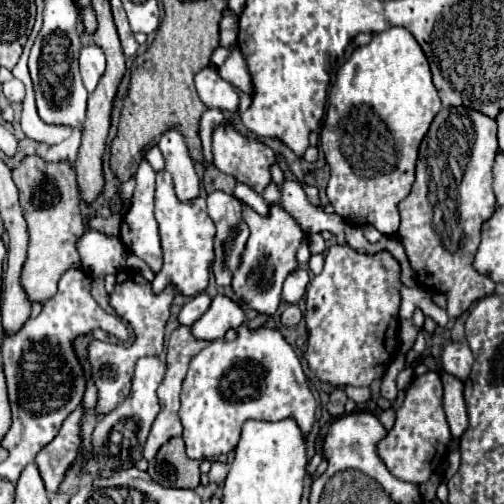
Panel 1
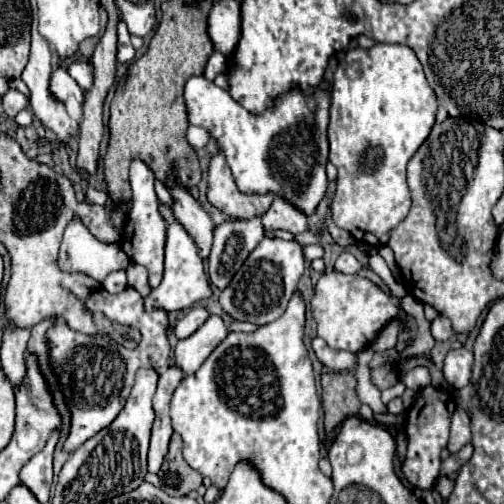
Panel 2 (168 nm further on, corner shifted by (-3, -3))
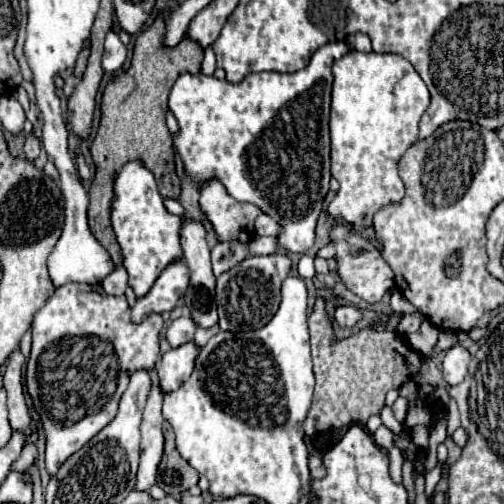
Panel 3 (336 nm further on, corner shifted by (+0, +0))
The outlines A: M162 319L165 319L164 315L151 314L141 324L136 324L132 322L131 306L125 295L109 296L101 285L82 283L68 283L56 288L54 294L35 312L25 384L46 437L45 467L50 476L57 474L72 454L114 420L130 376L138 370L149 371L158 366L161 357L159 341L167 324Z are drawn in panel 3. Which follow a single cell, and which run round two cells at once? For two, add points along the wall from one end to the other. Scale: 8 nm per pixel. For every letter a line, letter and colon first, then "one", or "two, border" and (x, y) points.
A: one

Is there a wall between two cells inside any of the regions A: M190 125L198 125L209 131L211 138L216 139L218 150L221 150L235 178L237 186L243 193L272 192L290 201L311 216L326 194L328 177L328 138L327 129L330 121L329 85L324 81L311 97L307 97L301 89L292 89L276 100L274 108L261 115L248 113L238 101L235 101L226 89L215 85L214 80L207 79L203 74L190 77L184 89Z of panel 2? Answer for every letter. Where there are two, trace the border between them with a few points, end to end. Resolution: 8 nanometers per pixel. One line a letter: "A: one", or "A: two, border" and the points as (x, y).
A: one

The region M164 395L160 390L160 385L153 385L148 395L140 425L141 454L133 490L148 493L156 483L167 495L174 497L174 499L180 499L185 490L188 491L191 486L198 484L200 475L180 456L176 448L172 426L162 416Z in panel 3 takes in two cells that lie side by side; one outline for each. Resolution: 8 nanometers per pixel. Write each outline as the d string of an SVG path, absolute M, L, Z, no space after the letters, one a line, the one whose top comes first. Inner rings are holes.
M153 385L141 420L141 454L137 469L136 484L133 490L148 493L155 485L159 464L164 452L165 438L162 433L164 393L160 385Z
M167 421L162 424L165 438L164 452L159 464L156 484L174 499L180 499L183 492L198 484L200 475L178 452L172 426Z

